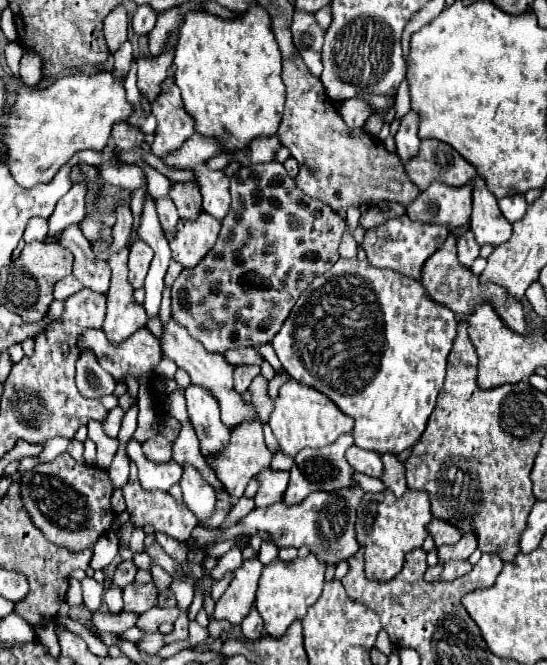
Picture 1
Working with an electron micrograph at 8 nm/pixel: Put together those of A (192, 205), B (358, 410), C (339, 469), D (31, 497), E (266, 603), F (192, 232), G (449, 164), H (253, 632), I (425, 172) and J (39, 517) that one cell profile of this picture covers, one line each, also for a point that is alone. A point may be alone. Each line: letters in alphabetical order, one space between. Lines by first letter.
A
B
C
D J
E
F
G I
H

